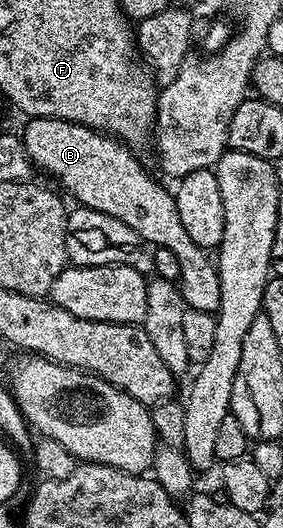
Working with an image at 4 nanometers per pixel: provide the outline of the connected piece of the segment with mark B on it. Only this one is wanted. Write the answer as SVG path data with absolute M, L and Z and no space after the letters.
M34 116L24 122L21 141L40 171L42 168L50 172L77 199L80 207L99 210L99 214L111 214L111 218L119 218L119 222L131 226L142 241L172 250L179 261L179 289L185 308L217 313L219 274L214 257L206 249L195 246L187 230L183 230L176 195L153 180L152 174L137 161L132 147L106 133L59 118Z

